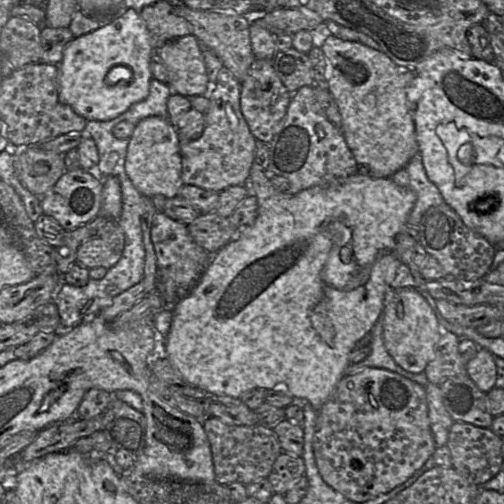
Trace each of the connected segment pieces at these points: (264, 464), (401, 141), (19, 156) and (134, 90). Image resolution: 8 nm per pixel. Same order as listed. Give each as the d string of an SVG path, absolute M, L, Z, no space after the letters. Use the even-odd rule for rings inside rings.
M208 418L203 422L203 427L211 446L215 481L222 485L232 482L248 485L267 478L282 452L274 430L262 424L229 425L218 418Z
M328 31L323 32L317 39L313 38L313 44L322 48L327 59L329 71L326 86L341 115L340 131L360 166L360 171L366 171L372 177L390 178L419 154L415 124L406 97L406 88L414 73L397 66L381 50L372 49L358 42L342 40Z
M9 141L4 150L14 155L14 169L20 183L36 196L44 196L65 173L65 153L46 151L38 145L19 145L17 147Z
M125 8L100 28L74 37L65 47L58 65L59 101L70 106L87 121L109 121L118 117L132 104L148 96L153 78L150 60L154 50L145 20L133 8ZM118 65L129 66L132 79L128 83L110 85L106 76L112 67Z

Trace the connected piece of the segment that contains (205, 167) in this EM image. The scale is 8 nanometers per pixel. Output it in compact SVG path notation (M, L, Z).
M223 66L216 82L210 85L209 92L202 96L210 100L210 107L205 113L202 135L196 140L181 142L182 182L218 193L230 186L247 184L257 140L241 111L241 82Z

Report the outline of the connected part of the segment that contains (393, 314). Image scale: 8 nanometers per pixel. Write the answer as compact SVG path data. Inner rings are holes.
M411 287L389 288L382 311L382 323L385 348L396 364L411 373L424 372L434 359L436 345L443 333L437 316L424 295Z

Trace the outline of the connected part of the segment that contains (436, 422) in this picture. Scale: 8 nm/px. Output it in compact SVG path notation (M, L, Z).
M428 383L425 387L428 404L428 416L433 438L437 447L446 446L450 428L454 420L447 412L441 390L438 385Z

